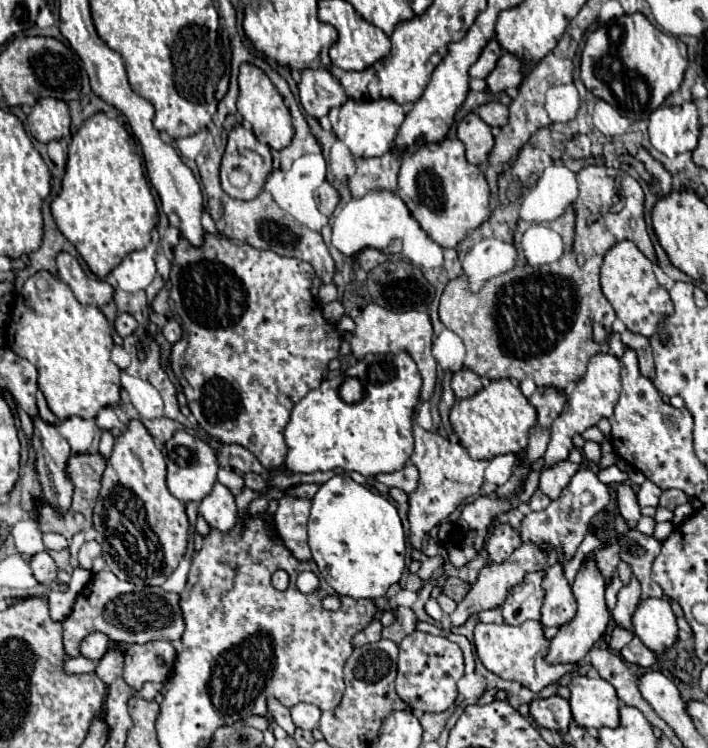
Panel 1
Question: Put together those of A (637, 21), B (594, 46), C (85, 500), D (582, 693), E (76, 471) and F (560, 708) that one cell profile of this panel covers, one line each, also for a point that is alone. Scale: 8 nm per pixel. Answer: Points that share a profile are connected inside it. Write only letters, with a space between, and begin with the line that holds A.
A B
C E
D
F

